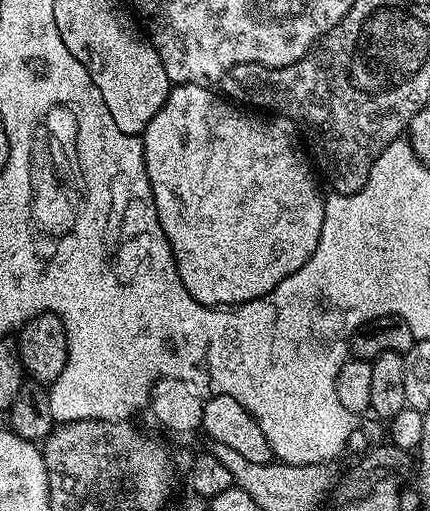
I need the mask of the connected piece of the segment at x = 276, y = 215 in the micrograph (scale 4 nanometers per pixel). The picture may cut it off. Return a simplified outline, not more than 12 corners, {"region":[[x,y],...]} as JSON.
{"region":[[171,85],[140,137],[184,288],[233,308],[320,244],[292,120]]}

